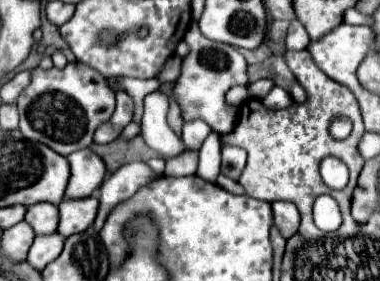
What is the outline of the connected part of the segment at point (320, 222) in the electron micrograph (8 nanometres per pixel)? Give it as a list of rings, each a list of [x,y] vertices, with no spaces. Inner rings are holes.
[[[321,195],[321,197],[315,199],[313,217],[315,217],[315,225],[321,231],[335,231],[343,223],[339,205],[331,195]]]

